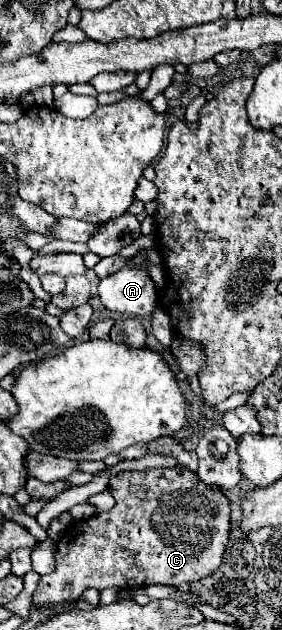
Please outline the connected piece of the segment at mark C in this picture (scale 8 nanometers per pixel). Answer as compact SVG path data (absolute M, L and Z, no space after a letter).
M185 466L175 468L151 468L151 470L131 470L121 472L111 478L109 492L115 498L115 506L109 512L101 512L93 518L69 524L55 552L55 570L41 576L39 586L33 594L33 604L45 604L59 600L79 600L83 590L97 588L99 592L115 586L121 590L141 588L151 584L181 586L201 580L213 574L225 554L229 542L229 500L219 488L203 484L195 472Z

